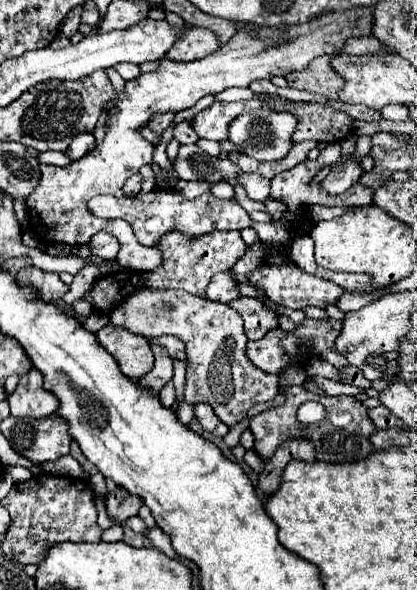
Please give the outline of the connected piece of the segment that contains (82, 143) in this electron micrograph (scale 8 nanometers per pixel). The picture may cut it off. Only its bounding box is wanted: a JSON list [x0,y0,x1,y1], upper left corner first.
[67,134,95,160]

